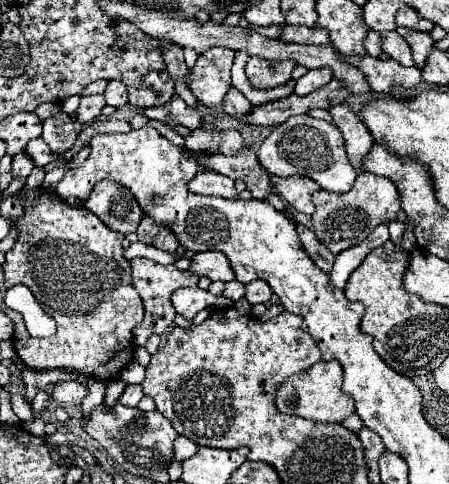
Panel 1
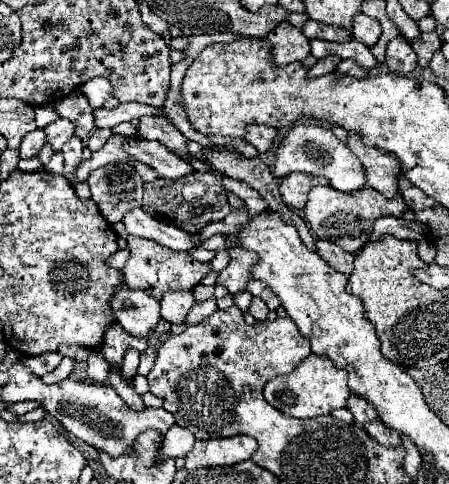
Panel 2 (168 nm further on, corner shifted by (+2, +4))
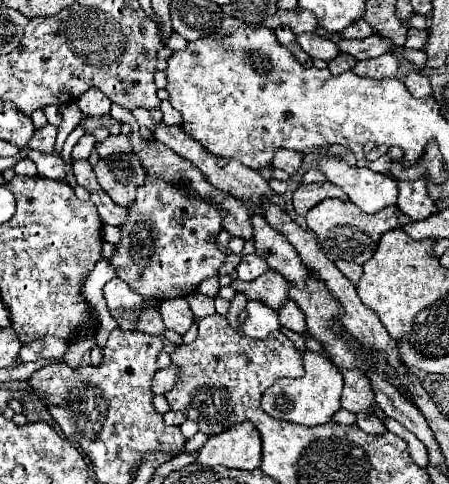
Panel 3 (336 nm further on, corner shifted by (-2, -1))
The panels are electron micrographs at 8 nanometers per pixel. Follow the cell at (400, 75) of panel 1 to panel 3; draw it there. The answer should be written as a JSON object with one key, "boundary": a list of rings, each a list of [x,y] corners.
{"boundary":[[[299,33],[299,35],[297,35],[297,43],[299,43],[301,49],[303,49],[309,57],[313,57],[313,59],[331,61],[331,59],[335,59],[337,53],[339,53],[339,47],[337,47],[333,41],[321,37],[321,35],[317,35],[317,33]]]}

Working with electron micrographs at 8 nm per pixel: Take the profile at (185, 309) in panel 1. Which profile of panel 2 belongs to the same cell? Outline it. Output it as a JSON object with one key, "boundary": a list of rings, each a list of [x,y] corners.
{"boundary":[[[193,290],[167,292],[161,300],[161,318],[171,324],[181,324],[187,318],[189,308],[195,304]]]}

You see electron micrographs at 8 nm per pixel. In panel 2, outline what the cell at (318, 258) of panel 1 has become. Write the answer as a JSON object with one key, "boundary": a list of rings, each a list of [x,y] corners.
{"boundary":[[[315,240],[315,248],[317,248],[317,254],[337,272],[341,274],[351,274],[353,270],[353,258],[355,254],[347,254],[343,248],[339,248],[337,244],[333,242],[327,242],[327,240]]]}

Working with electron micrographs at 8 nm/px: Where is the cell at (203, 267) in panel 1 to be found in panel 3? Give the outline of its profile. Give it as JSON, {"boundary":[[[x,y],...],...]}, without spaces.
{"boundary":[[[267,271],[265,275],[249,283],[237,279],[233,281],[233,287],[235,291],[245,293],[247,299],[257,299],[275,311],[281,309],[281,303],[289,299],[289,281],[275,271]]]}

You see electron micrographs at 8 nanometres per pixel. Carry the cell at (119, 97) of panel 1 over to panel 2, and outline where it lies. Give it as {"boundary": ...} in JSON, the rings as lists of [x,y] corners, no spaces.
{"boundary":[[[93,78],[83,84],[83,94],[87,96],[87,100],[101,100],[103,106],[105,100],[113,96],[113,86],[105,78]]]}

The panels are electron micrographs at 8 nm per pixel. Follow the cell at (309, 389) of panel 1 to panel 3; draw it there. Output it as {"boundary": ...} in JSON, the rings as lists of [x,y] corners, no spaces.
{"boundary":[[[307,351],[307,357],[303,357],[303,369],[305,369],[305,375],[299,379],[277,379],[263,393],[261,407],[273,419],[299,423],[305,427],[329,423],[331,417],[341,409],[339,397],[341,397],[341,389],[343,389],[343,377],[325,355],[319,355],[313,351]]]}

